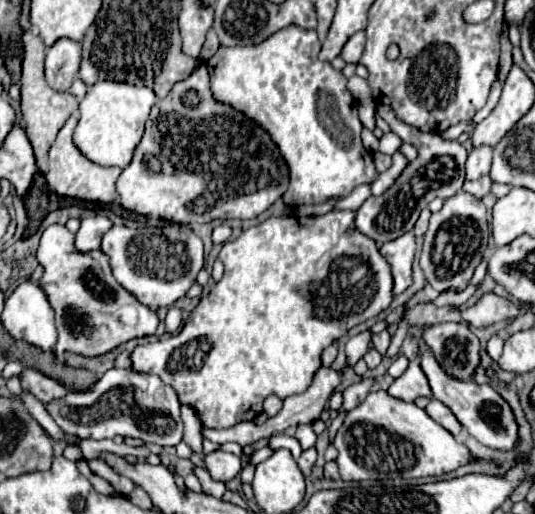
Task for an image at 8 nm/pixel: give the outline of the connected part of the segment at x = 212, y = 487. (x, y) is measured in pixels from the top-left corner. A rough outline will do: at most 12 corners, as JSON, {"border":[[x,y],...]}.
{"border":[[201,466],[193,468],[203,492],[215,498],[225,494],[225,484],[215,482]]}

